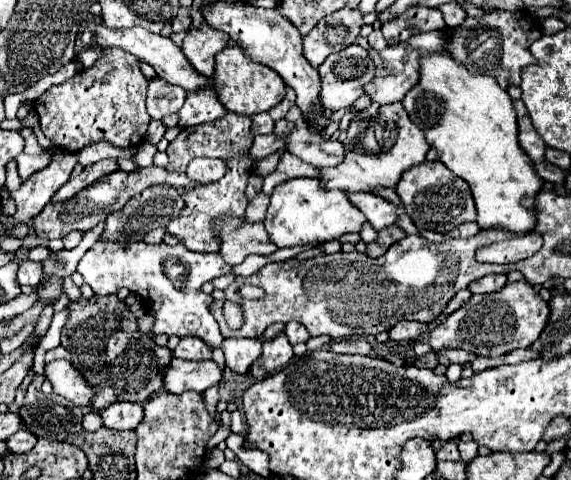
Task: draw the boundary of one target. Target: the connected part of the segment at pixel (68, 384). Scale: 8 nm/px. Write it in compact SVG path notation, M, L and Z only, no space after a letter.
M57 359L45 365L45 377L53 385L53 393L73 401L79 407L89 409L89 401L95 395L95 391L85 383L81 373L65 359Z

